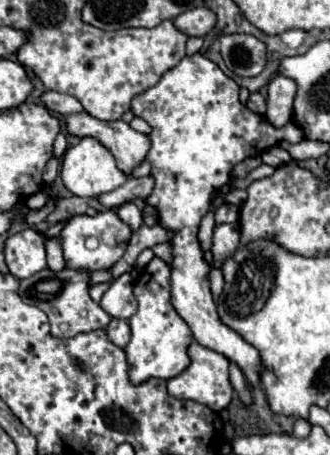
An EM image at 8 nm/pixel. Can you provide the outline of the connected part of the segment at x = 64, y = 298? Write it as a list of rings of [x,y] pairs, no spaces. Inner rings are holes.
[[[43,269],[27,279],[21,279],[19,295],[23,297],[25,303],[39,307],[45,311],[51,323],[51,335],[55,337],[75,337],[79,333],[95,331],[95,329],[105,329],[107,323],[113,319],[99,303],[95,303],[89,297],[89,281],[91,281],[91,271],[75,271],[75,269],[63,269],[59,273],[51,269]]]

